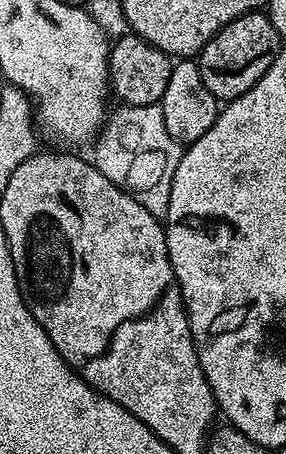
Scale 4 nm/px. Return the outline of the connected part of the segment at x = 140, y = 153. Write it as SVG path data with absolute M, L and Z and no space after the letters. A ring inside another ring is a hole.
M160 103L135 105L134 107L118 106L118 111L108 116L105 126L96 136L97 148L91 154L93 166L107 177L120 191L126 191L147 213L156 219L164 220L167 205L171 201L171 181L175 181L175 169L183 154L182 144L167 133L163 122L163 109Z

